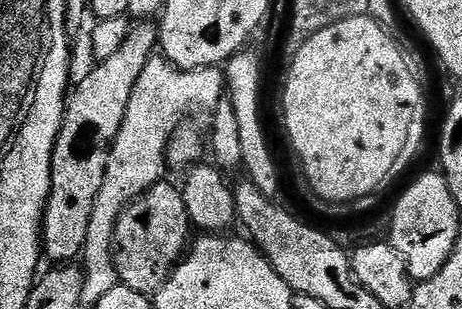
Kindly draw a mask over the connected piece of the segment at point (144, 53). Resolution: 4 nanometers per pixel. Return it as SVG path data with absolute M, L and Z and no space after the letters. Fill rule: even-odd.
M150 19L143 20L131 28L124 43L120 43L108 59L95 64L95 69L84 74L82 82L69 90L62 126L54 144L50 194L42 217L42 248L45 256L51 257L54 263L70 263L81 258L88 239L92 207L96 207L96 195L100 195L110 152L120 131L120 123L124 123L124 111L128 111L140 71L144 71L148 59L155 56L158 48L157 24Z

